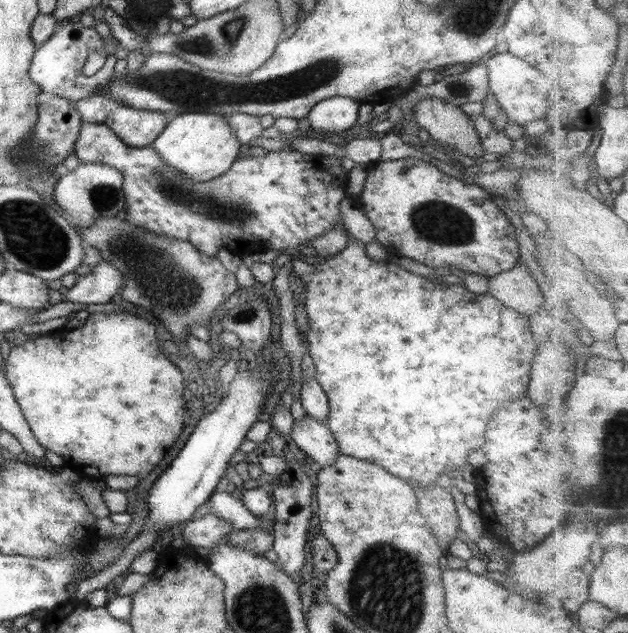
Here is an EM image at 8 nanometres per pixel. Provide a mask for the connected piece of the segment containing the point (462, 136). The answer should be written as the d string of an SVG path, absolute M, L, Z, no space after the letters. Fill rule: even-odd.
M424 98L413 106L413 110L413 120L428 132L432 141L442 142L468 158L483 157L484 150L471 117L459 106L452 106L440 98Z

